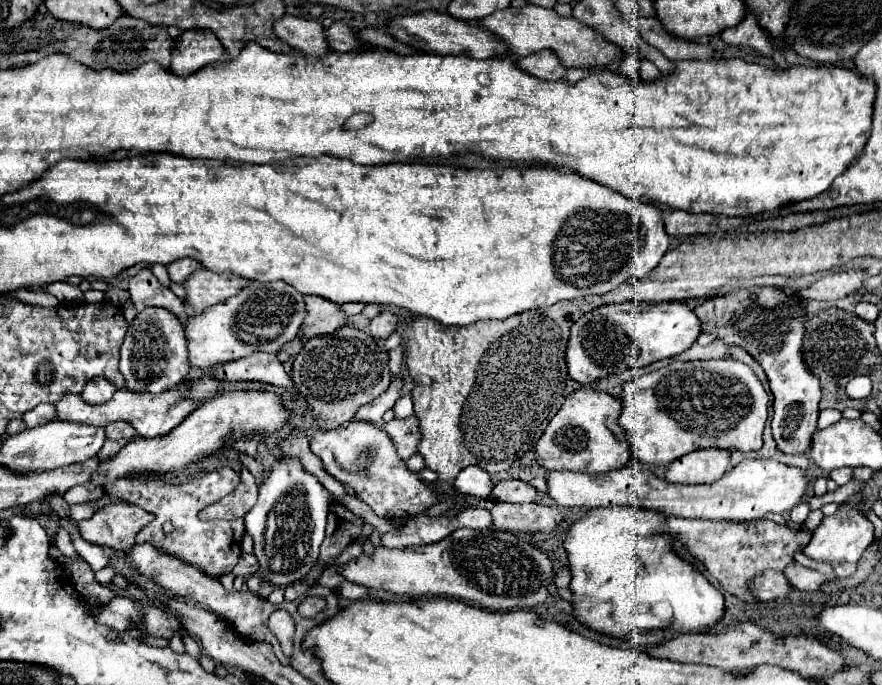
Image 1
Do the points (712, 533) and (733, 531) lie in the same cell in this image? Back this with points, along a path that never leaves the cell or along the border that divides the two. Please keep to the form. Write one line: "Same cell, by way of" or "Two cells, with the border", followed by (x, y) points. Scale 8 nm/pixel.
Same cell, by way of (718, 541)

